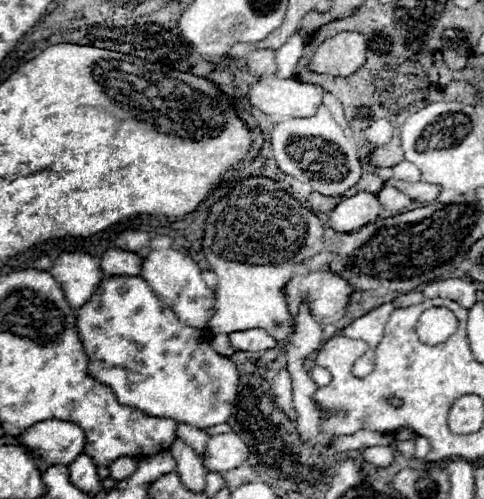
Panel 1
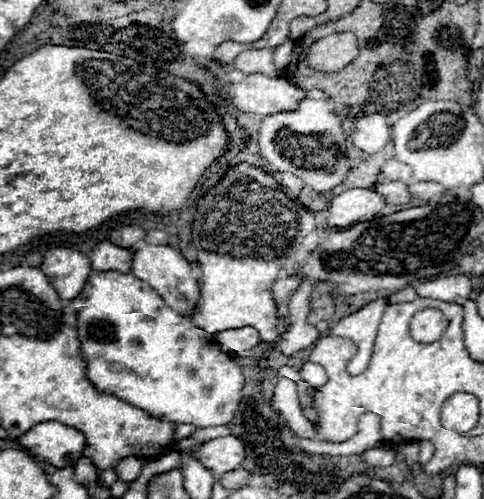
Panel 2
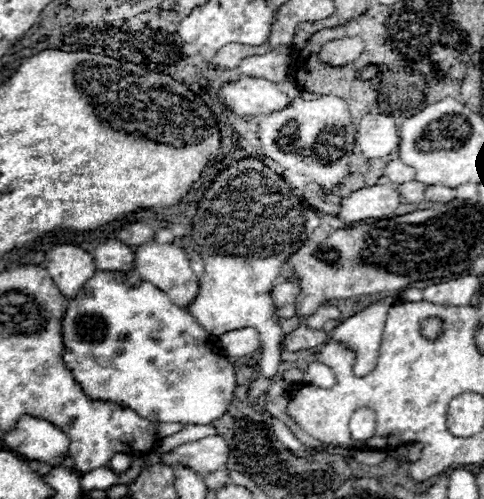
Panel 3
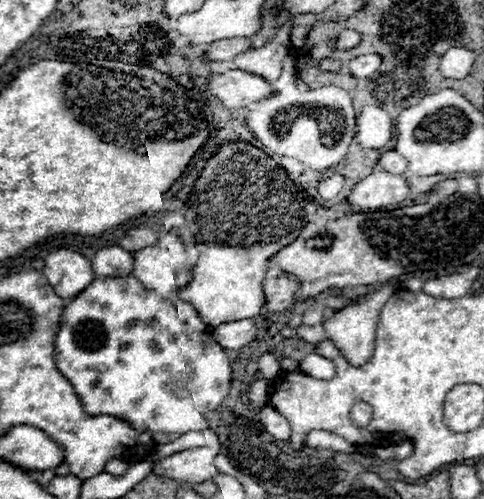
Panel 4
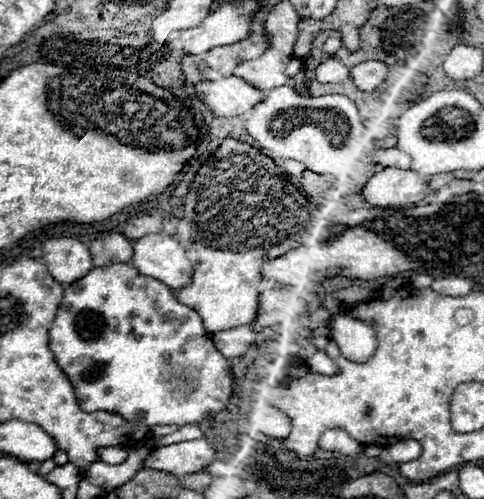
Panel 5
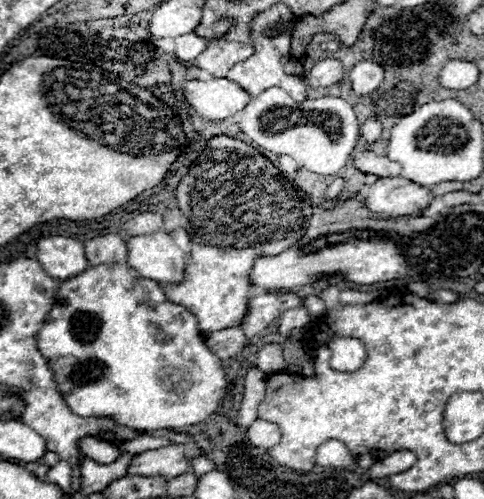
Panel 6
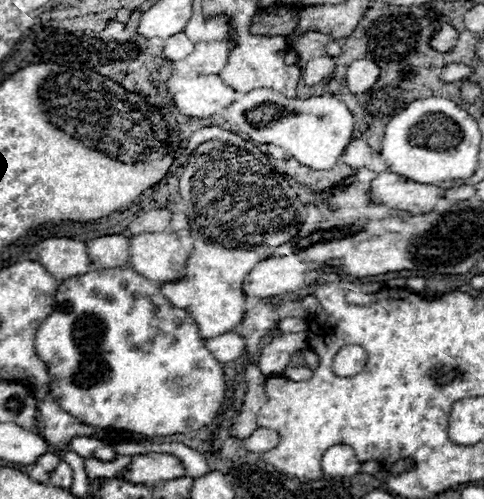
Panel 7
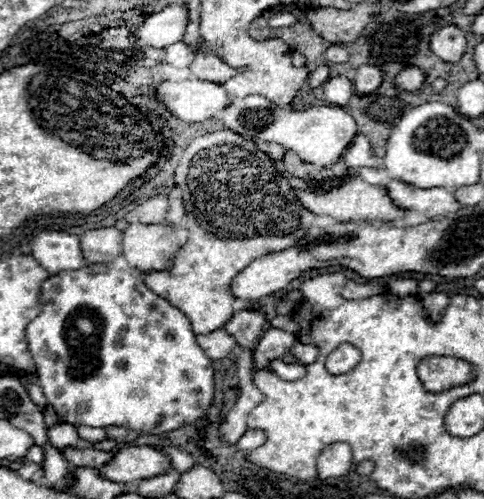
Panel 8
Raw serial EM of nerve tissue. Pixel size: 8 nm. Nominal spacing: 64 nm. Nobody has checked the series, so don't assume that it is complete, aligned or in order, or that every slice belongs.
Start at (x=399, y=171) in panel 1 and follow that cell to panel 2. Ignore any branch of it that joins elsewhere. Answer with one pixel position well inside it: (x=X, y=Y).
(x=395, y=172)

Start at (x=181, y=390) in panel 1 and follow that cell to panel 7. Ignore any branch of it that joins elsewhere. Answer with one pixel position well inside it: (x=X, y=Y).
(x=121, y=357)

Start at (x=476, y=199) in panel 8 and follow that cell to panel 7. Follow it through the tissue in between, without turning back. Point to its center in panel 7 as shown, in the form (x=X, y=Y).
(x=462, y=193)

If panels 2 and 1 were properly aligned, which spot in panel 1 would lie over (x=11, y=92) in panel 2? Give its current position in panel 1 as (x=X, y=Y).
(x=18, y=93)

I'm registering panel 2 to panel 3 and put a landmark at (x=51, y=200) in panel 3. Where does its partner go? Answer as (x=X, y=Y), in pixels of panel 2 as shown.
(x=44, y=199)

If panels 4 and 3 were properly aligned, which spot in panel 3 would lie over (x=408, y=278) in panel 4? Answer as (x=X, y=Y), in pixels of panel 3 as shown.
(x=409, y=286)

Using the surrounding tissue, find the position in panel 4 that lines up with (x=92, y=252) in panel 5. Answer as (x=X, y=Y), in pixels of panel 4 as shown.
(x=90, y=261)

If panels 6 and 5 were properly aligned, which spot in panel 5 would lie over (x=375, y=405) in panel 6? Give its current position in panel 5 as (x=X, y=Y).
(x=381, y=395)

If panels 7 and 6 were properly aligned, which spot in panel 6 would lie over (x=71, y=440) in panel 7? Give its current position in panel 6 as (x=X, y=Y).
(x=66, y=436)

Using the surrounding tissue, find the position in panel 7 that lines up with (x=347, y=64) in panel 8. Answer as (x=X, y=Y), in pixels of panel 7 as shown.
(x=342, y=60)

